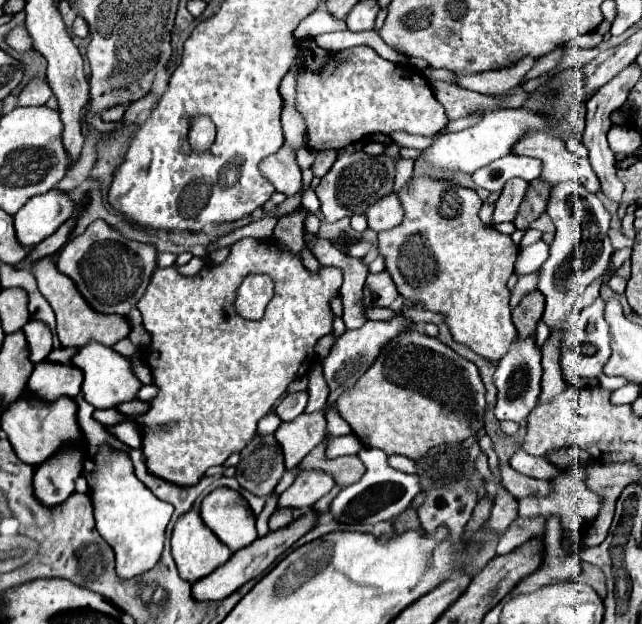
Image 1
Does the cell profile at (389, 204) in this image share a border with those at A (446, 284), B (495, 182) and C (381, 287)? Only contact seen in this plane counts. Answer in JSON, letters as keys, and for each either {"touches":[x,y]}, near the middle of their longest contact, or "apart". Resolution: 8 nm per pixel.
{"A":{"touches":[403,215]},"B":"apart","C":"apart"}

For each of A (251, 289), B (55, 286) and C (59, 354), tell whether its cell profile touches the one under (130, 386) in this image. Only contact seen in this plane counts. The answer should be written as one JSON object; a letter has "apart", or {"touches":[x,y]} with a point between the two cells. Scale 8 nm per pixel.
{"A":"apart","B":{"touches":[95,341]},"C":{"touches":[73,355]}}

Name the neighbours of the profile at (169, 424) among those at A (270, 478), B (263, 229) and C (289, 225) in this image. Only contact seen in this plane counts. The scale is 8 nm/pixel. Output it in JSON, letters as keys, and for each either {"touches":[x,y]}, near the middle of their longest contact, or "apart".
{"A":{"touches":[248,443]},"B":{"touches":[250,237]},"C":{"touches":[296,255]}}

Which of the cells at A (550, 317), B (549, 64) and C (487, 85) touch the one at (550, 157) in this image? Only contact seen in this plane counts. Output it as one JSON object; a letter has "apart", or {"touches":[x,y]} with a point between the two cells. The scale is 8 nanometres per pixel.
{"A":{"touches":[577,183]},"B":"apart","C":"apart"}

